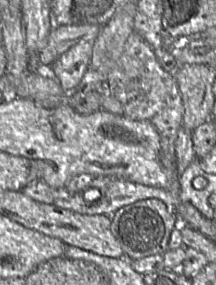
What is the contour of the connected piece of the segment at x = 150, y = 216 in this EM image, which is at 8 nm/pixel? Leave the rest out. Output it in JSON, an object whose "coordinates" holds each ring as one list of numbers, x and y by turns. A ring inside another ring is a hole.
{"coordinates":[[156,198,134,202,106,216,111,218,111,232,119,242,123,256,131,262,168,251,170,236,179,224,177,214,169,210,163,201]]}

